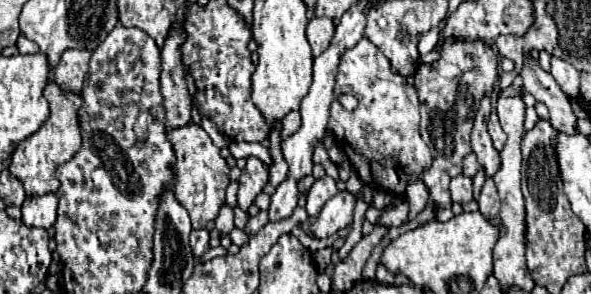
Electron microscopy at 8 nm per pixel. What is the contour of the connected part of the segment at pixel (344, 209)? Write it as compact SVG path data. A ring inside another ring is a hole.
M343 190L337 196L333 196L317 216L317 220L311 226L311 232L315 238L323 240L327 236L337 234L339 230L345 230L353 222L353 210L355 210L355 194Z

